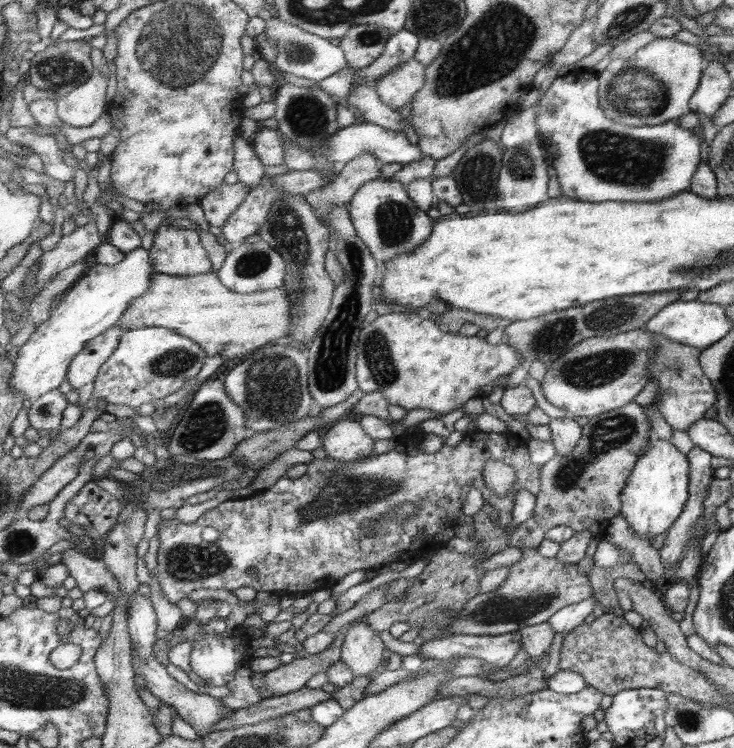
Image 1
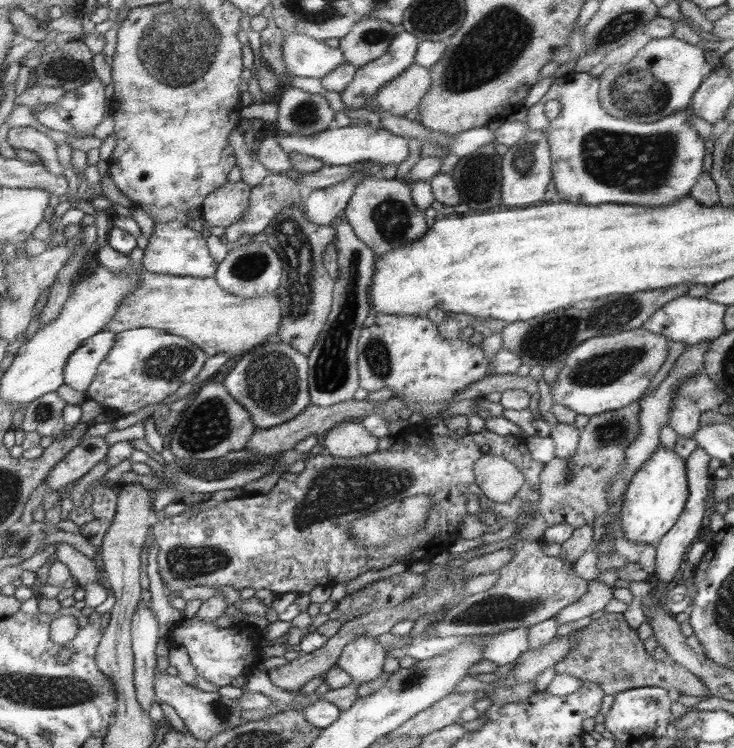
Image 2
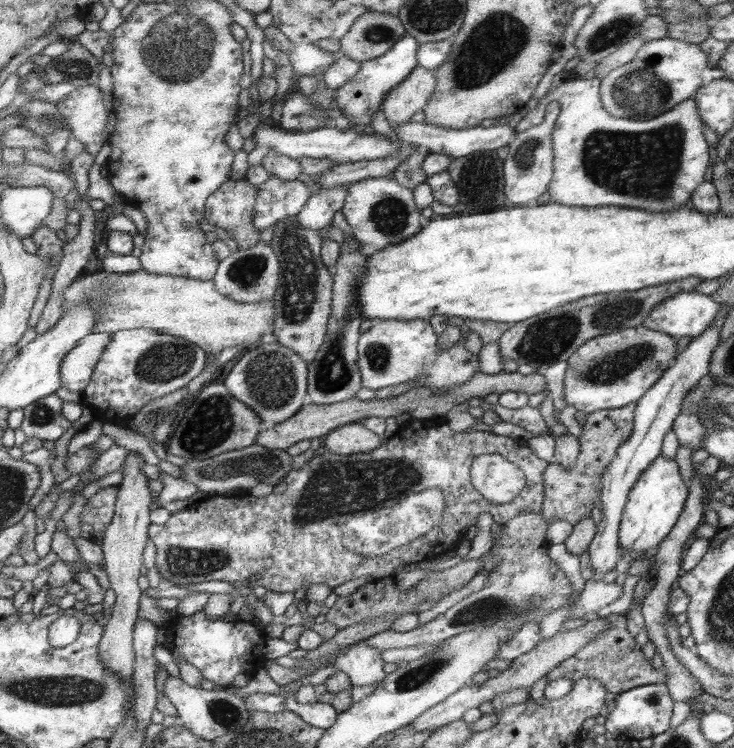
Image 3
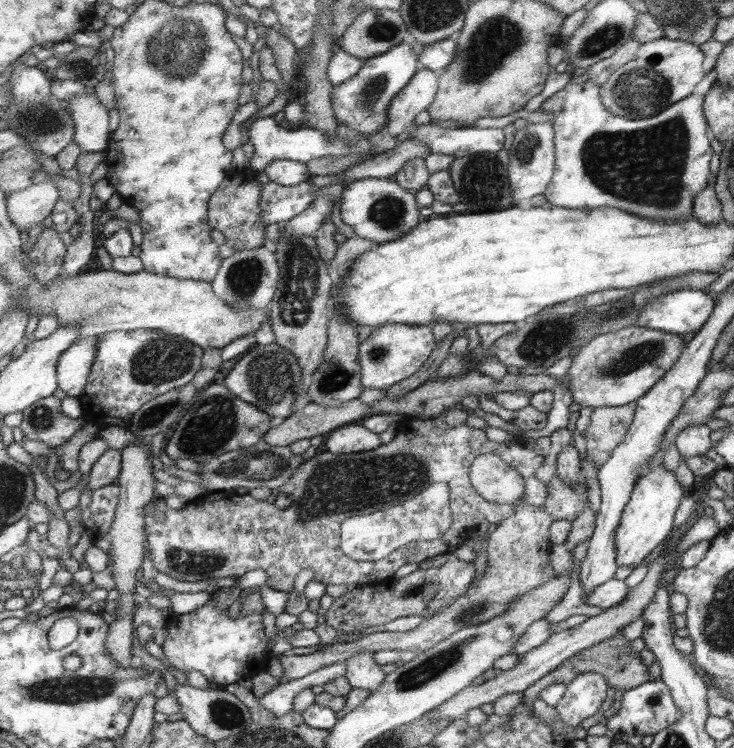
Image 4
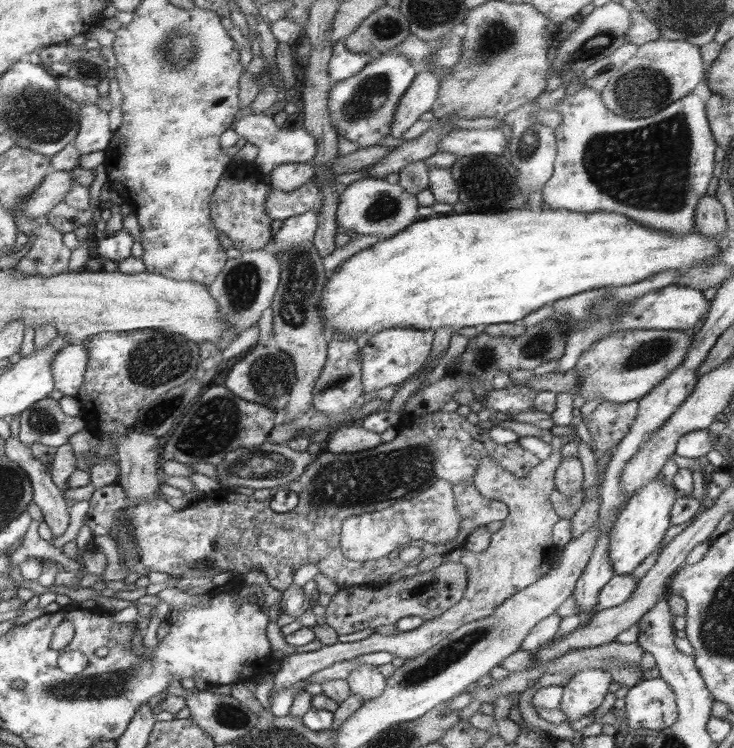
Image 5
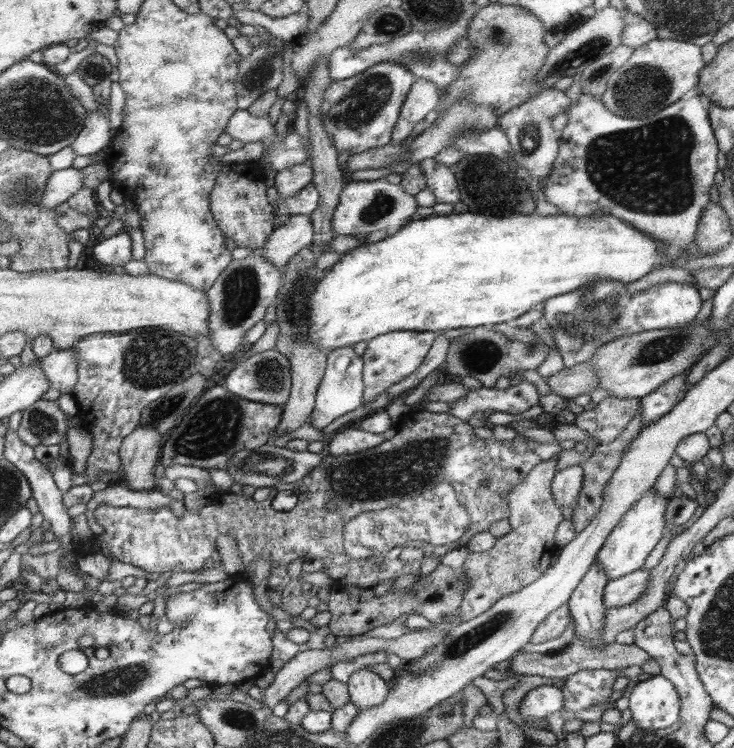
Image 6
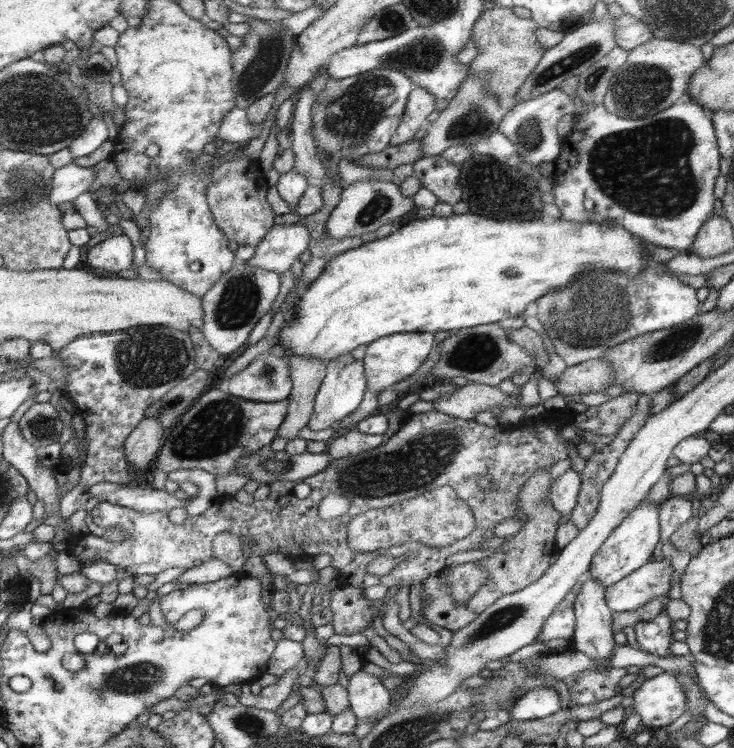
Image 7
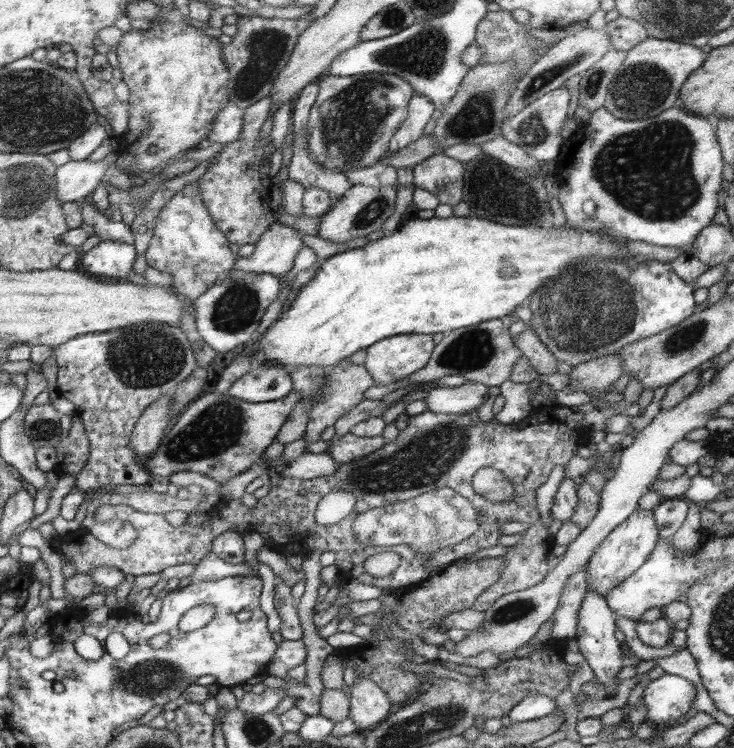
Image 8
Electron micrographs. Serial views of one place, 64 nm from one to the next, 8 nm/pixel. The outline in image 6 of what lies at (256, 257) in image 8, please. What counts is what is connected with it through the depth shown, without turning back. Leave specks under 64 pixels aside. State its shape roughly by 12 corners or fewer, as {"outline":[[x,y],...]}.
{"outline":[[290,215],[258,252],[284,270],[313,244],[310,215]]}

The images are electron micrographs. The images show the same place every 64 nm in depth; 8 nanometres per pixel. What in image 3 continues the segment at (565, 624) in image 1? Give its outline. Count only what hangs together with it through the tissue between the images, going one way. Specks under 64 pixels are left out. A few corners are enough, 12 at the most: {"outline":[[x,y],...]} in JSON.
{"outline":[[586,581],[567,620],[618,600],[622,586],[615,581]]}

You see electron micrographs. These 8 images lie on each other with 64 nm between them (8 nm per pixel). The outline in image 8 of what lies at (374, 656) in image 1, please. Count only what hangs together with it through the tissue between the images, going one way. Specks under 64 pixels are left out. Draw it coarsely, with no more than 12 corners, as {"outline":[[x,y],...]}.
{"outline":[[356,678],[349,716],[365,732],[395,709],[386,691]]}

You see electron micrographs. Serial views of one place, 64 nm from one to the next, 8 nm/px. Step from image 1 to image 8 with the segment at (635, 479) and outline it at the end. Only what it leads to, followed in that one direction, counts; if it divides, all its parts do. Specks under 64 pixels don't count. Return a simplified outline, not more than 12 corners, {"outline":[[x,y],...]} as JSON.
{"outline":[[636,509],[586,564],[606,596],[649,560],[660,538],[654,509]]}

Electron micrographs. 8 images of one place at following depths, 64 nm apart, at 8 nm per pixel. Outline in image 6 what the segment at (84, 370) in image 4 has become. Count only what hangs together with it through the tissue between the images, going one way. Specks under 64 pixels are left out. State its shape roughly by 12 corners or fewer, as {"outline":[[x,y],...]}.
{"outline":[[72,347],[38,359],[52,389],[71,394],[78,382]]}

